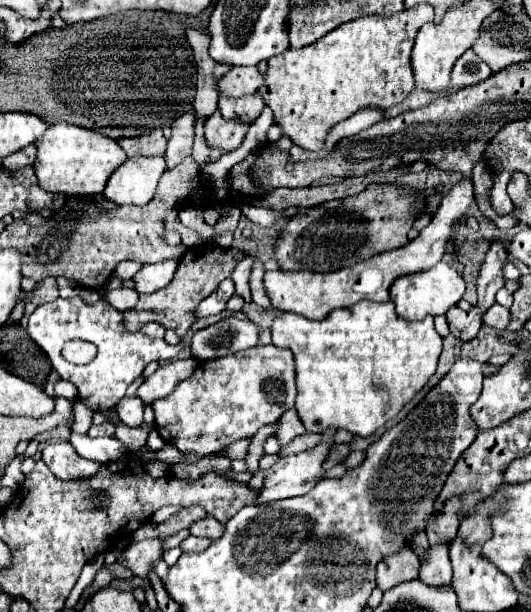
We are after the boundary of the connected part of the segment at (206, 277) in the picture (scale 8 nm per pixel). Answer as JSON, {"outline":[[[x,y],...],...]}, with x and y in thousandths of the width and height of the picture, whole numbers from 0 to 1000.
{"outline":[[[375,399],[375,402],[352,405],[345,422],[337,425],[337,438],[333,438],[322,464],[315,464],[311,471],[303,471],[288,480],[262,480],[258,500],[232,510],[235,539],[258,542],[277,526],[299,526],[307,536],[322,536],[322,539],[330,539],[330,546],[337,552],[345,552],[371,520],[367,503],[375,500],[375,493],[382,487],[390,487],[412,467],[412,461],[424,458],[439,444],[443,431],[454,422],[458,422],[458,415],[450,408],[424,408],[424,405],[397,402],[397,399]]]}

